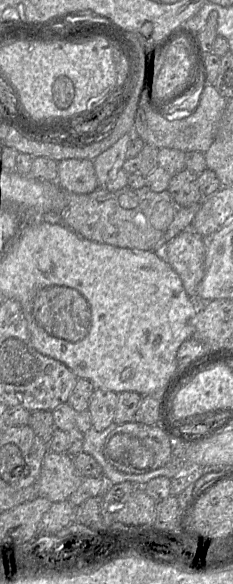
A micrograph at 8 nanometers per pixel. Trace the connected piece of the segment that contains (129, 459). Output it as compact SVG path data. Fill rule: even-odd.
M130 434L114 435L103 453L108 460L117 460L137 469L148 468L153 462L151 451L137 437Z

